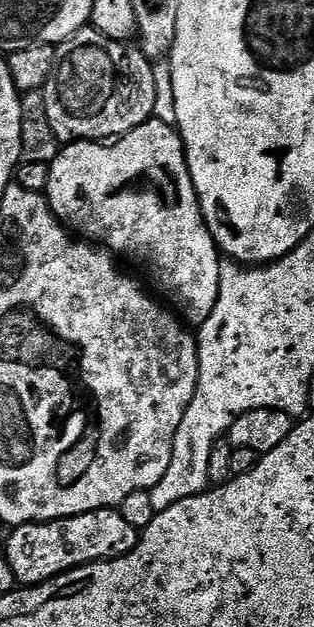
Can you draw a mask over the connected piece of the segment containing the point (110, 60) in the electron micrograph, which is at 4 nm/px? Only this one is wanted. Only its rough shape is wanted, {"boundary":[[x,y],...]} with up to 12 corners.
{"boundary":[[90,27],[42,92],[60,144],[152,120],[152,62]]}

